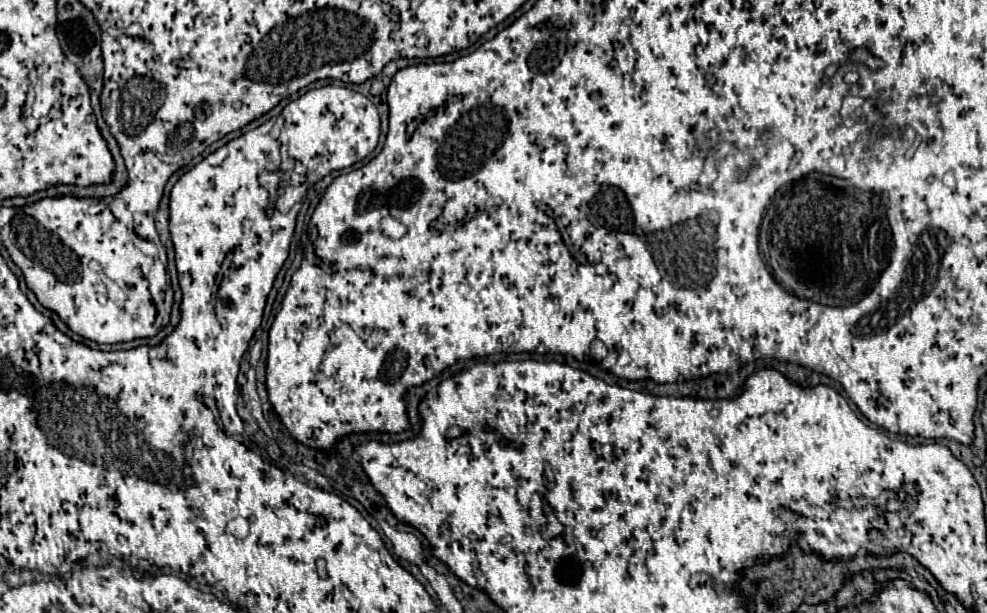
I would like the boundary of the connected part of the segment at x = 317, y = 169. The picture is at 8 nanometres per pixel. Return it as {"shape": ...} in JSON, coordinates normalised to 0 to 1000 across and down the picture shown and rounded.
{"shape":[[[328,140],[306,153],[288,179],[288,209],[294,222],[294,254],[308,277],[316,277],[322,290],[349,277],[369,261],[383,235],[385,189],[381,173],[355,144]]]}

